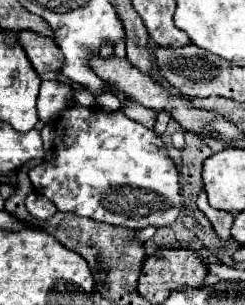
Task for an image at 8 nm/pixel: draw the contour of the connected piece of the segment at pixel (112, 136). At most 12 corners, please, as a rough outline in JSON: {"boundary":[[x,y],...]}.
{"boundary":[[73,104],[29,172],[61,212],[165,228],[183,206],[155,130]]}

